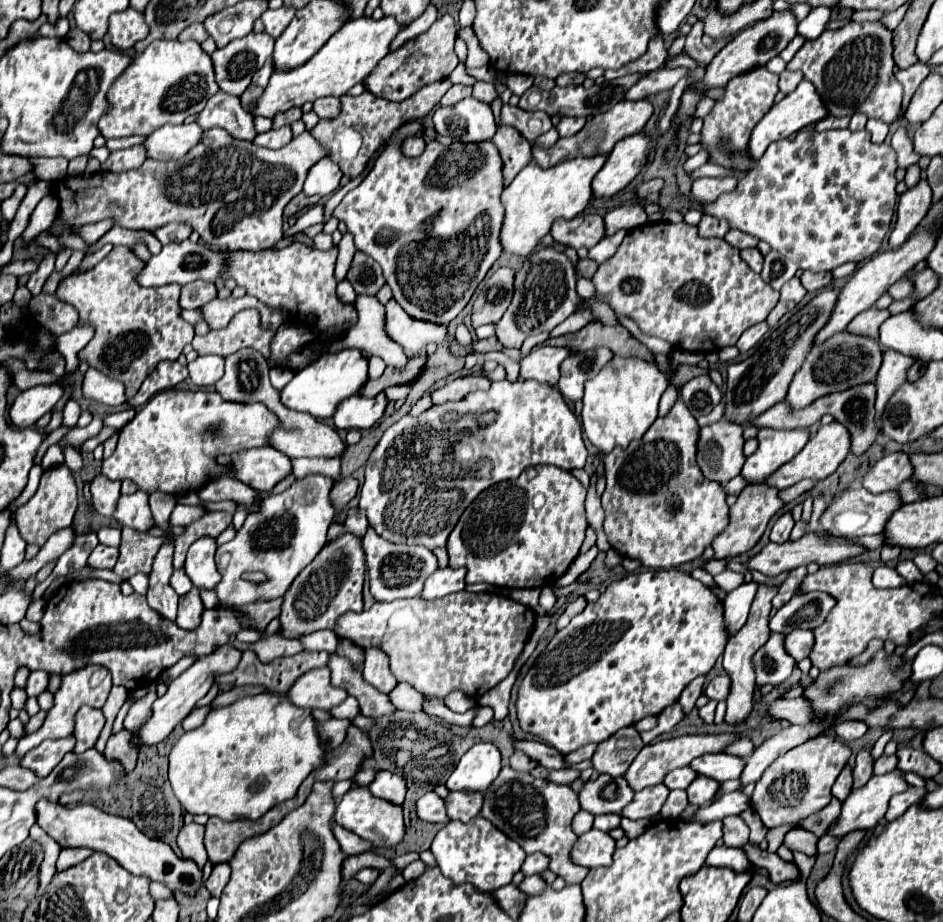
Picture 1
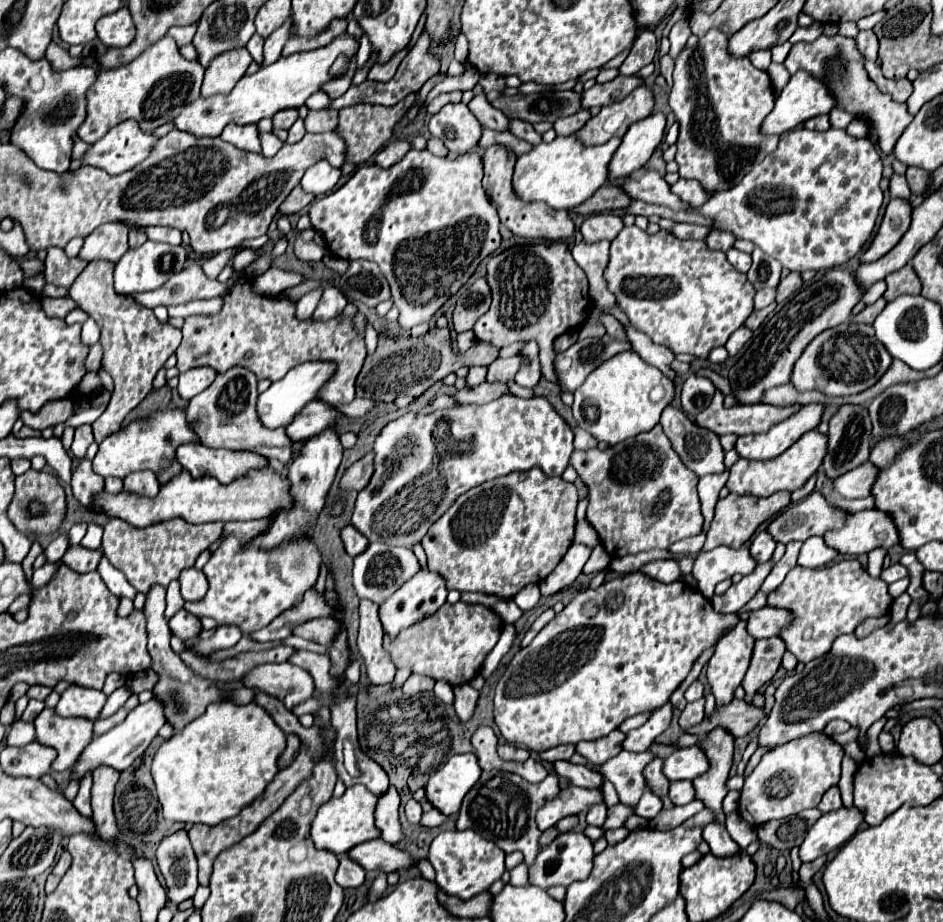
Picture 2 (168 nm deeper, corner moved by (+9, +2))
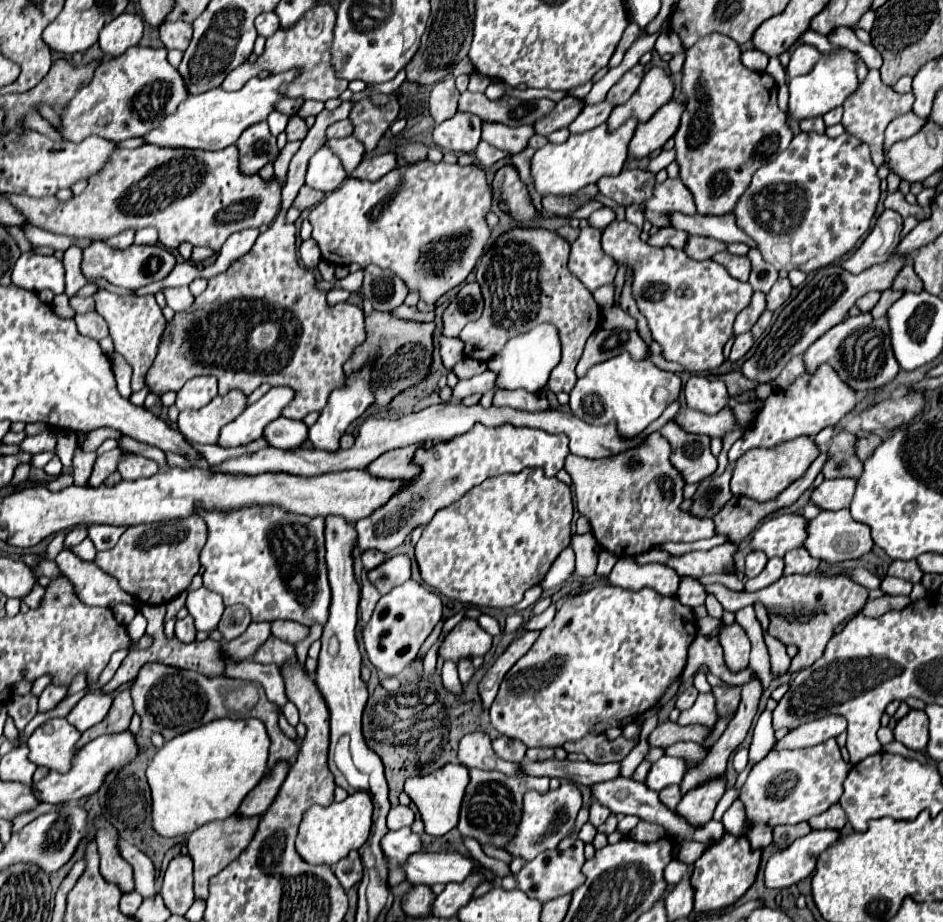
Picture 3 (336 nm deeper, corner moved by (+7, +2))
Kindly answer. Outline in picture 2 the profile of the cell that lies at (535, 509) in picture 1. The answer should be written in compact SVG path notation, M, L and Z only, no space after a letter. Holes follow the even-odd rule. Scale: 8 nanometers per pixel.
M539 467L485 481L457 497L421 541L427 555L427 569L441 575L449 591L479 591L501 599L513 599L525 585L541 583L563 559L573 543L575 509L575 485L563 481L561 477L547 477Z

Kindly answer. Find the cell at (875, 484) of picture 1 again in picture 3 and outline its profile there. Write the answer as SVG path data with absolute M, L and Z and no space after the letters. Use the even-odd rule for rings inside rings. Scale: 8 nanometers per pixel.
M835 479L835 481L823 481L819 487L813 489L811 501L817 503L825 511L837 511L847 509L851 505L853 493L855 493L857 479Z

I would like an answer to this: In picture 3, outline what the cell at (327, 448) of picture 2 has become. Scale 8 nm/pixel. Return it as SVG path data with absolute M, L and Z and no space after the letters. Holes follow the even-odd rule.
M359 371L359 375L347 377L347 385L333 391L331 399L327 401L325 409L321 411L317 423L309 429L309 443L313 445L313 449L319 451L327 451L327 453L335 453L339 451L339 439L341 435L347 431L347 427L373 403L371 399L371 387L369 387L369 371Z

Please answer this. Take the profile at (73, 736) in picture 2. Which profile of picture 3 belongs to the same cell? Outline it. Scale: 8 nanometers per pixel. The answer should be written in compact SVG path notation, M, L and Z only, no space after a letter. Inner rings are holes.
M49 719L43 725L39 725L27 741L31 749L29 759L35 765L45 765L53 771L67 773L77 755L79 737L81 731L71 727L67 719Z

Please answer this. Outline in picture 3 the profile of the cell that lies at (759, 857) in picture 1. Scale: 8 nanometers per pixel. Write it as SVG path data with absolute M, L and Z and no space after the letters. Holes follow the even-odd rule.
M619 777L619 779L611 779L611 781L605 781L605 783L595 783L591 785L591 795L595 801L599 801L601 805L605 805L607 809L611 809L611 813L623 813L623 815L637 815L641 817L643 821L649 821L649 823L657 823L661 827L665 827L665 831L669 835L673 835L675 839L695 839L703 845L713 845L717 843L723 835L725 835L725 829L723 829L723 823L721 821L707 821L705 825L701 827L695 827L691 823L687 823L687 819L683 815L677 815L677 811L665 807L661 801L659 801L659 793L645 787L645 783L639 783L635 779L625 779L625 777Z

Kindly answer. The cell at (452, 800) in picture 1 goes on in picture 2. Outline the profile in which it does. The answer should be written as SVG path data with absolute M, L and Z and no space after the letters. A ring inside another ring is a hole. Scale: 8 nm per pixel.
M431 809L431 811L427 811L427 813L423 813L423 817L421 817L421 825L423 827L437 827L437 825L441 825L441 823L445 823L445 821L449 821L451 817L441 817L441 813L437 813L435 809Z

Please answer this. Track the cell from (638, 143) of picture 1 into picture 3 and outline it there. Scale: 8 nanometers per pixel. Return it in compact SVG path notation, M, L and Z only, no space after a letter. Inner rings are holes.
M669 101L647 123L639 123L629 143L629 159L643 159L661 149L665 141L677 131L681 113L683 105Z

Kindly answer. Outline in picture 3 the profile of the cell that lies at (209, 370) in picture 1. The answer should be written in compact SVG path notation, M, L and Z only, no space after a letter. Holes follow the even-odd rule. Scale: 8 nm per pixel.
M193 377L183 385L183 389L177 391L175 407L181 409L197 409L207 405L217 395L217 379L215 377Z

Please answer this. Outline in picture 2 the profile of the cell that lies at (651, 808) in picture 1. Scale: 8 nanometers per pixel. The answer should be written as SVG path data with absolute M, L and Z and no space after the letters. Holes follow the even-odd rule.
M623 803L611 807L611 809L607 811L607 819L605 819L605 823L603 823L601 829L603 829L603 831L609 831L609 829L621 827L623 821L625 821L631 813L633 813L633 807L627 807L627 805L623 805Z

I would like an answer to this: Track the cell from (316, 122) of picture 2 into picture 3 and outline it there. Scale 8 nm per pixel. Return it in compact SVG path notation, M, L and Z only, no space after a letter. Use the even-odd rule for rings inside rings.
M343 119L343 121L337 121L337 123L333 123L333 125L327 127L327 137L329 139L331 137L347 137L347 135L351 135L351 131L353 131L351 121Z

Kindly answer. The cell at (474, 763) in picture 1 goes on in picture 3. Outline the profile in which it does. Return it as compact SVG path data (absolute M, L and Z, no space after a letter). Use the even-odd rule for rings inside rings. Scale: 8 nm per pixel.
M449 763L449 765L437 769L429 775L407 779L405 793L411 797L411 801L419 809L419 813L423 817L423 823L425 823L425 833L429 833L433 837L441 837L457 825L459 807L461 807L467 785L469 785L469 769L461 763Z

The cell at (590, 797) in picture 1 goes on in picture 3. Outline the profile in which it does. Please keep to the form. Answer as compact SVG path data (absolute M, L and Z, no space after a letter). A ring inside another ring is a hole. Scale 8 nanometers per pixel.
M563 783L559 789L549 791L545 795L537 791L527 791L523 799L523 823L519 827L519 835L515 835L515 843L511 843L511 847L505 849L511 855L523 857L527 861L535 859L535 855L543 853L545 849L557 847L557 843L571 833L579 809L581 809L581 791L573 783Z

